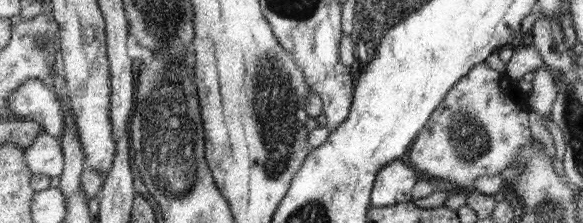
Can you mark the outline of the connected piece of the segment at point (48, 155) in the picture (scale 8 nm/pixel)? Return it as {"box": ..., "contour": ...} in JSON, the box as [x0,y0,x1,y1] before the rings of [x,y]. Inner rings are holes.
{"box":[25,131,65,176],"contour":[[[42,131],[33,143],[26,147],[25,162],[29,164],[34,175],[60,176],[65,168],[64,148],[57,138]]]}

